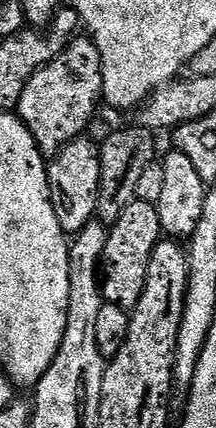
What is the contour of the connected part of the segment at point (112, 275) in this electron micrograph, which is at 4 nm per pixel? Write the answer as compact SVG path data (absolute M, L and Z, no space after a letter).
M136 199L119 214L119 218L108 229L103 259L103 279L101 292L104 303L117 308L132 310L137 307L139 298L147 286L147 270L151 266L151 254L161 243L163 233L155 204Z

